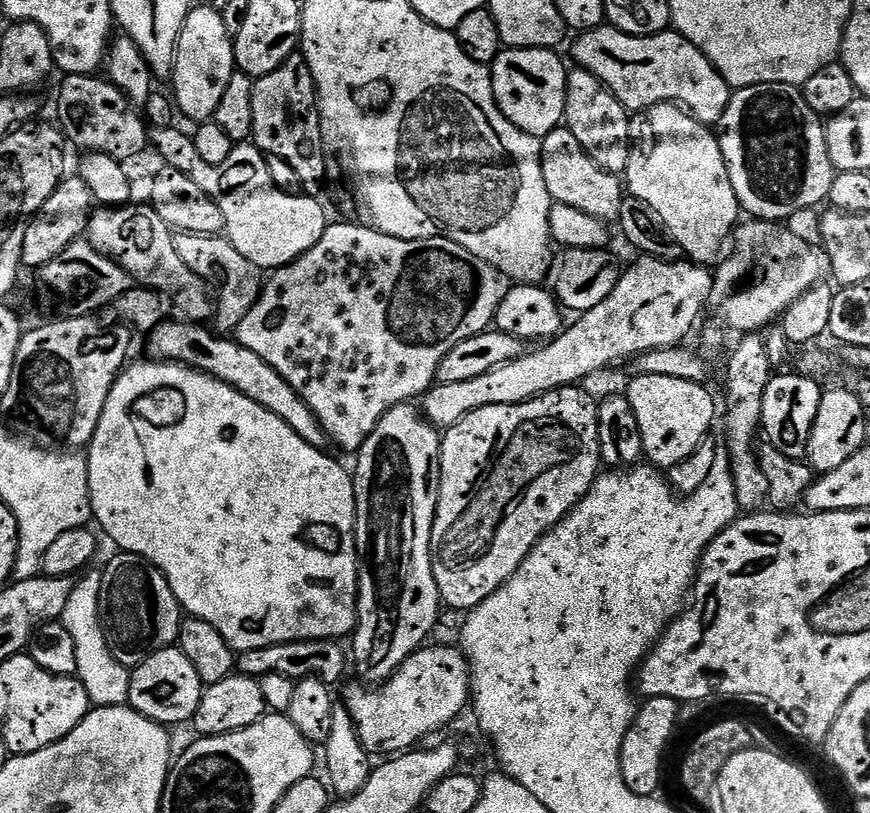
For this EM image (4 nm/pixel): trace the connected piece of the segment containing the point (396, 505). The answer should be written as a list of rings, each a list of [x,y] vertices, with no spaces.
[[[415,403],[399,404],[388,411],[385,416],[374,426],[370,438],[362,445],[355,457],[354,483],[356,486],[356,551],[362,565],[360,570],[360,590],[356,601],[356,630],[354,639],[350,644],[350,652],[354,657],[354,672],[361,681],[368,686],[380,686],[389,680],[393,674],[406,662],[406,658],[425,643],[424,640],[432,632],[436,619],[440,616],[442,601],[438,594],[438,586],[434,582],[434,570],[432,569],[432,523],[436,521],[436,507],[438,506],[438,494],[440,493],[440,442],[442,436],[435,424],[428,421],[421,409]]]

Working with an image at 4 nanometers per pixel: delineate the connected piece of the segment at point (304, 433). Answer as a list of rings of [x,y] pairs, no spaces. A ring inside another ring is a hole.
[[[169,318],[155,330],[147,333],[147,355],[161,362],[184,364],[188,368],[205,372],[234,386],[234,390],[246,394],[250,402],[258,402],[258,406],[266,406],[270,414],[278,414],[278,418],[282,418],[286,426],[295,430],[298,438],[310,442],[310,446],[321,450],[329,447],[330,441],[326,430],[318,422],[314,410],[306,406],[306,402],[296,393],[294,386],[290,386],[290,382],[286,382],[286,378],[282,378],[282,374],[278,374],[278,370],[274,370],[270,362],[258,358],[254,350],[246,350],[246,346],[242,346],[235,338],[217,334],[212,330],[207,332],[206,329],[204,324],[193,324],[183,318]]]

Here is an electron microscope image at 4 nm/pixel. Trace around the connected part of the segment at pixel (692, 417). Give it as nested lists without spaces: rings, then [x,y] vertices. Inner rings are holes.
[[[646,374],[645,376],[633,375],[632,381],[628,384],[626,395],[630,406],[634,410],[634,418],[638,418],[638,430],[642,434],[642,446],[644,447],[644,456],[649,465],[655,466],[660,470],[667,470],[678,466],[704,440],[709,439],[712,423],[717,423],[718,412],[716,416],[716,400],[707,392],[704,384],[695,384],[692,380],[683,380],[682,378],[666,378],[662,374]]]

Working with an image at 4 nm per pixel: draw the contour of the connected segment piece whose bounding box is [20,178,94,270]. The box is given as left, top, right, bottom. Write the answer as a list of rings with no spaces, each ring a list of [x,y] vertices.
[[[65,178],[61,180],[60,186],[50,194],[50,198],[40,207],[40,212],[28,224],[26,238],[22,238],[22,258],[21,265],[25,269],[32,268],[38,270],[46,266],[62,250],[66,250],[70,245],[76,243],[85,235],[88,218],[94,211],[94,197],[90,186],[79,178]]]

